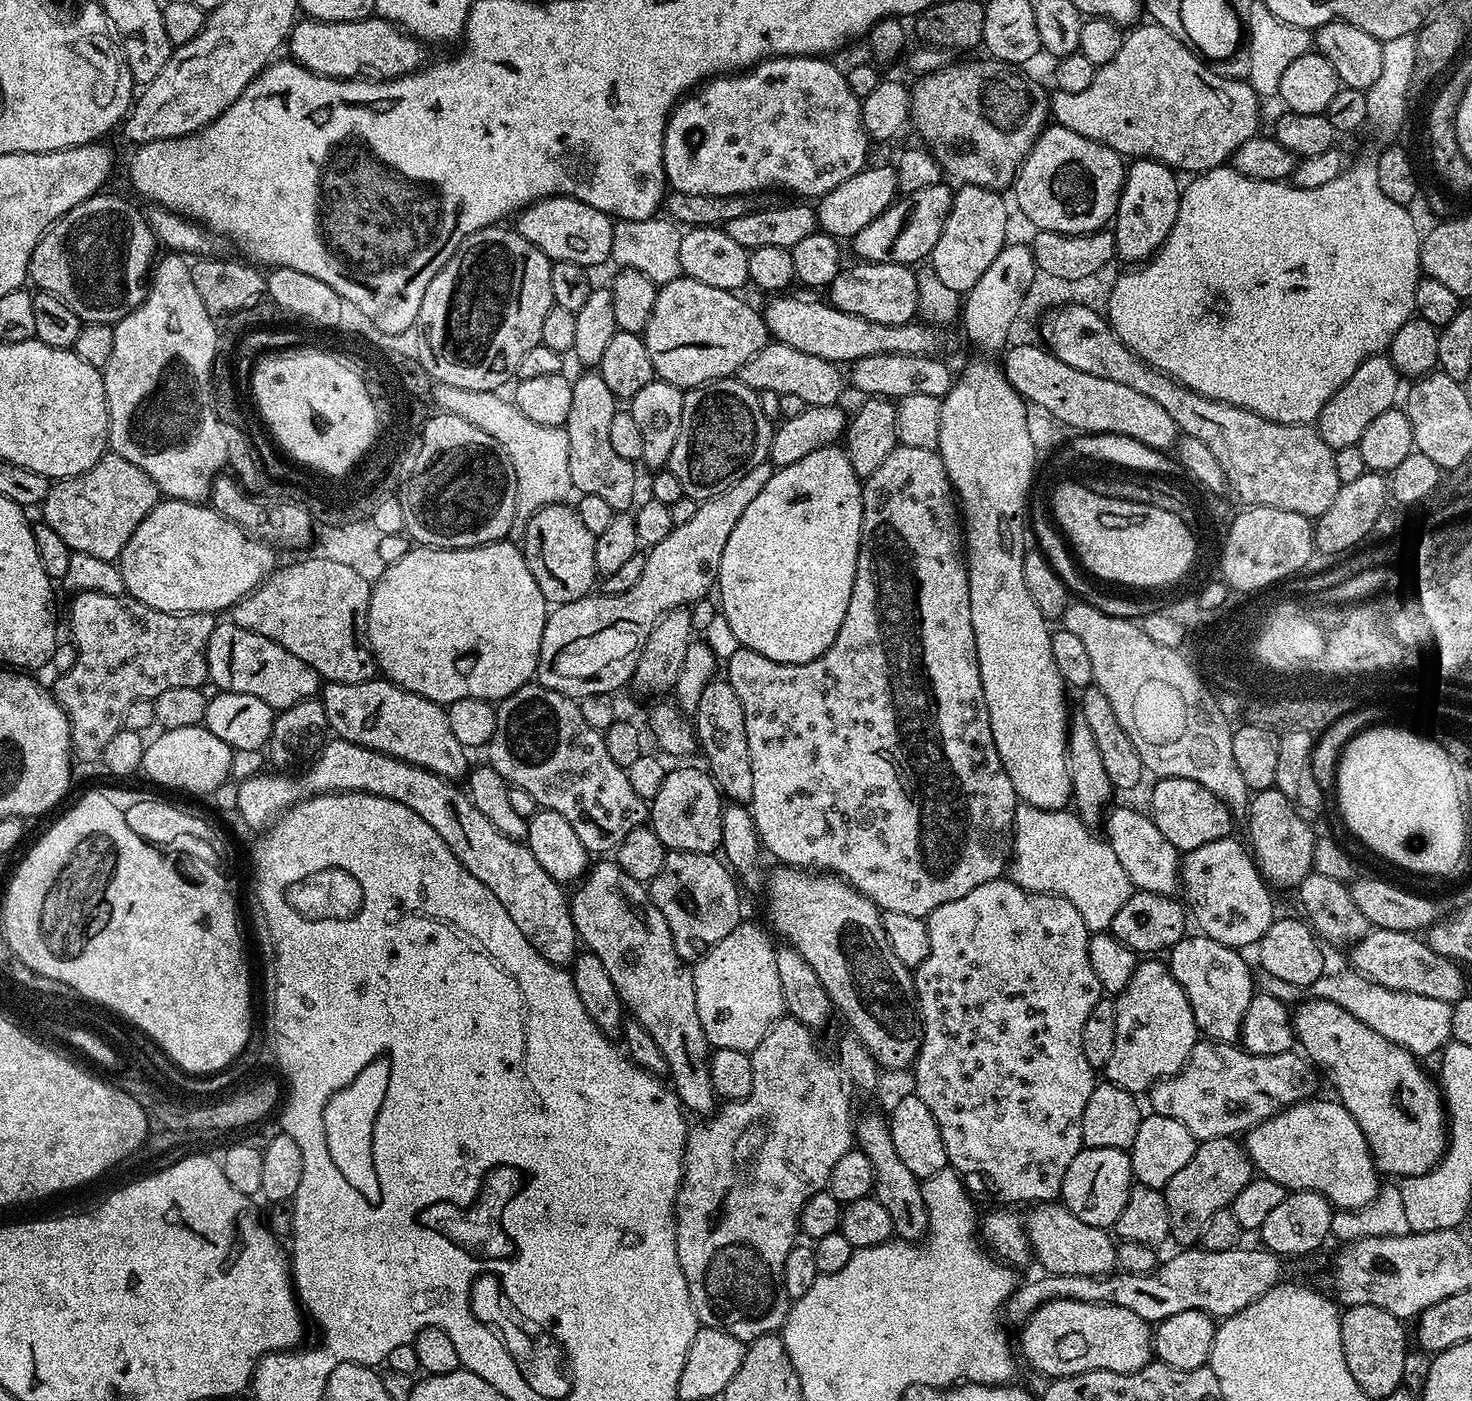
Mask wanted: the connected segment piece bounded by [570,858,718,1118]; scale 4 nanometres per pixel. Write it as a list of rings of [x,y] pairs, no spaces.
[[[600,858],[600,860],[591,865],[588,871],[584,873],[582,879],[575,885],[576,893],[571,893],[570,907],[572,909],[572,921],[576,927],[576,934],[579,943],[583,945],[587,951],[592,952],[601,960],[602,966],[606,966],[606,971],[610,974],[610,982],[614,982],[614,990],[618,990],[618,998],[624,1004],[627,1015],[631,1019],[638,1021],[642,1026],[646,1026],[646,1031],[650,1034],[650,1038],[654,1038],[658,1050],[662,1050],[662,1058],[666,1058],[668,1063],[667,1075],[672,1076],[670,1079],[671,1087],[674,1089],[676,1096],[680,1099],[681,1105],[689,1113],[692,1112],[696,1118],[707,1118],[716,1111],[718,1107],[718,1097],[714,1086],[710,1082],[710,1045],[704,1027],[702,1026],[702,1018],[698,1018],[698,1002],[696,1001],[696,991],[694,990],[694,978],[692,977],[692,968],[678,954],[678,950],[674,946],[674,938],[670,934],[670,926],[666,926],[666,918],[662,918],[662,910],[658,910],[658,906],[654,906],[652,895],[647,890],[645,881],[630,878],[630,874],[626,874],[626,870],[622,870],[622,866],[616,864],[615,859]]]

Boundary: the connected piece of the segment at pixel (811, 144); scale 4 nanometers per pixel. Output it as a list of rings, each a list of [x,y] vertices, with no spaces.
[[[778,56],[771,60],[762,60],[752,68],[727,76],[715,77],[711,82],[699,85],[687,98],[681,99],[672,110],[668,118],[668,125],[664,131],[664,179],[673,192],[686,194],[706,194],[707,196],[742,196],[747,197],[748,192],[760,192],[763,188],[789,188],[800,196],[825,196],[834,186],[842,186],[854,174],[861,172],[869,163],[868,147],[870,141],[868,133],[862,126],[860,117],[861,97],[850,90],[847,75],[832,65],[833,61],[818,56]]]

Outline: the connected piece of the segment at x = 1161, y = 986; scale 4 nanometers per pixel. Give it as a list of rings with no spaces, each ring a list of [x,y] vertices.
[[[1160,958],[1141,959],[1130,982],[1115,997],[1115,1001],[1118,1030],[1114,1034],[1114,1054],[1110,1062],[1104,1065],[1102,1072],[1103,1075],[1108,1075],[1105,1076],[1107,1083],[1116,1084],[1133,1094],[1144,1094],[1157,1080],[1175,1076],[1191,1060],[1192,1051],[1198,1042],[1196,1019],[1184,988],[1178,986],[1174,974],[1168,970],[1167,963]]]

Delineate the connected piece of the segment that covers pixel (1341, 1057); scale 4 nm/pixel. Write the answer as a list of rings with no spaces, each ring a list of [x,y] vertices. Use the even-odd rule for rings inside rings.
[[[1322,999],[1306,1000],[1297,1003],[1292,1012],[1292,1029],[1296,1032],[1299,1047],[1304,1047],[1303,1055],[1321,1073],[1324,1071],[1329,1082],[1336,1087],[1335,1099],[1348,1111],[1350,1118],[1358,1122],[1377,1169],[1385,1177],[1403,1178],[1426,1174],[1436,1167],[1448,1146],[1446,1109],[1437,1081],[1425,1072],[1423,1063],[1402,1045],[1388,1041],[1342,1006]]]

